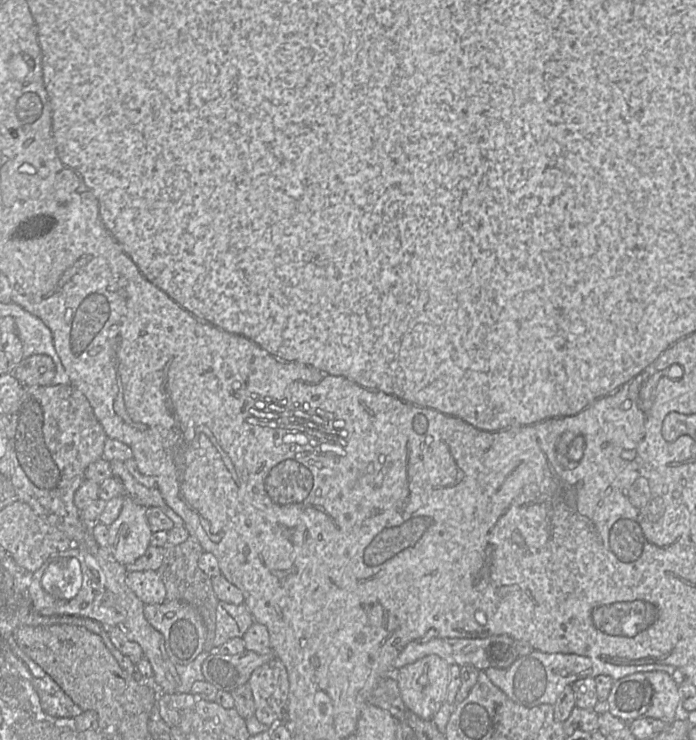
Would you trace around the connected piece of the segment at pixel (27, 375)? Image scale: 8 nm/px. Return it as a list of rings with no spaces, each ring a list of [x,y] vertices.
[[[36,354],[23,358],[10,373],[23,386],[48,386],[52,383],[56,368],[50,356]]]

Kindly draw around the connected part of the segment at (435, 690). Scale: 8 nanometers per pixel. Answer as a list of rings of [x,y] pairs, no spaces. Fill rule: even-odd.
[[[431,654],[396,669],[393,676],[407,709],[431,720],[446,701],[449,667],[444,659]]]

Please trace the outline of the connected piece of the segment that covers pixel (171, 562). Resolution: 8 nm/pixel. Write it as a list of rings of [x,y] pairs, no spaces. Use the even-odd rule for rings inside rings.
[[[191,536],[177,545],[166,545],[163,562],[157,572],[165,585],[166,601],[185,602],[200,614],[206,627],[203,650],[211,654],[215,648],[213,642],[216,633],[216,608],[220,600],[213,591],[211,578],[198,565],[202,553],[201,545]]]

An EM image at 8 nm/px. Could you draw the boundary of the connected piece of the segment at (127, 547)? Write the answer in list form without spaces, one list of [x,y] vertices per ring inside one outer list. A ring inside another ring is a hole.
[[[125,496],[118,518],[108,527],[108,550],[122,565],[133,563],[150,545],[152,531],[146,509]]]

